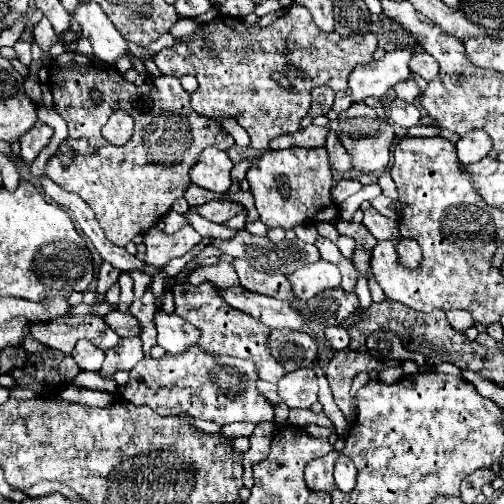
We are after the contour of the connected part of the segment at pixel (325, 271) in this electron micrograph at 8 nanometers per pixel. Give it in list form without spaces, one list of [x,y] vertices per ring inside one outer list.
[[[321,258],[315,264],[299,270],[295,284],[297,284],[293,286],[295,296],[301,300],[309,300],[317,292],[323,292],[327,288],[337,288],[341,284],[341,274],[335,264]]]

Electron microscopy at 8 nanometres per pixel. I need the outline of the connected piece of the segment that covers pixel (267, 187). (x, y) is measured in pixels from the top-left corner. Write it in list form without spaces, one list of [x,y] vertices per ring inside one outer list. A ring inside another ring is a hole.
[[[285,148],[285,150],[267,150],[255,156],[255,164],[247,170],[245,180],[251,186],[251,194],[255,198],[255,208],[261,220],[269,226],[295,228],[297,224],[313,224],[313,222],[331,222],[339,234],[353,236],[357,240],[353,264],[357,270],[367,276],[367,262],[371,258],[371,250],[377,240],[367,232],[363,224],[345,222],[339,218],[339,210],[331,200],[333,174],[331,166],[327,168],[327,150],[325,148]]]

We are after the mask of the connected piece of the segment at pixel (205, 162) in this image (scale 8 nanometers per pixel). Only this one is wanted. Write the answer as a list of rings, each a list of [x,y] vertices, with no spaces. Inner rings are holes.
[[[205,148],[199,156],[199,162],[191,166],[189,178],[201,188],[213,190],[213,192],[227,192],[231,186],[231,172],[233,162],[227,156],[227,152],[221,152],[217,148]]]

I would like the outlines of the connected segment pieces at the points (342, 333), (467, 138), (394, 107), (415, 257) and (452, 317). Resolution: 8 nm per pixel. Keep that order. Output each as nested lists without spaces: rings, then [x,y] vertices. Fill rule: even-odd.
[[[343,326],[325,328],[325,338],[333,350],[343,350],[349,346],[349,332]]]
[[[481,130],[467,132],[457,142],[457,156],[461,162],[467,162],[467,164],[481,160],[483,156],[489,154],[489,150],[491,150],[491,138]]]
[[[393,98],[391,100],[391,122],[395,122],[401,128],[417,126],[421,120],[421,112],[415,104],[403,104],[403,100]]]
[[[401,240],[397,244],[397,248],[399,248],[399,260],[403,260],[403,264],[407,264],[409,268],[413,268],[421,262],[419,246],[415,246],[411,240]]]
[[[451,310],[451,312],[447,312],[447,318],[449,318],[451,326],[453,326],[457,332],[465,332],[467,328],[471,328],[471,326],[475,324],[473,318],[471,318],[471,314],[465,312],[465,310]]]

